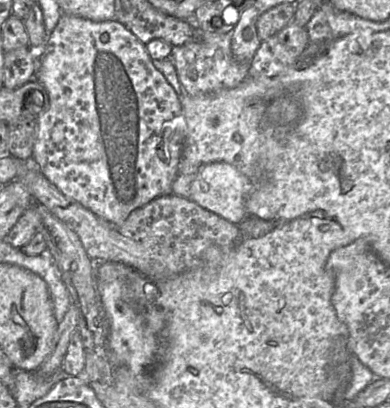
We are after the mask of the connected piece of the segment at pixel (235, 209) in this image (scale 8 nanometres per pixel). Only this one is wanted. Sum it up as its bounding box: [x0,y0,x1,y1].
[173,162,251,225]

